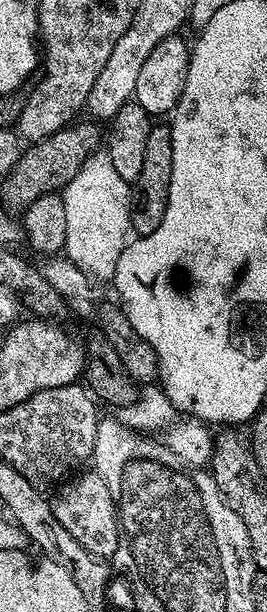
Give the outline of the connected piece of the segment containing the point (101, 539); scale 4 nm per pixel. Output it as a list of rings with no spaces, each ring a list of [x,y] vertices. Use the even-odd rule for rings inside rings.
[[[81,471],[74,477],[63,481],[51,495],[51,511],[62,524],[66,532],[86,548],[92,555],[109,559],[113,552],[117,550],[119,530],[119,518],[116,515],[117,505],[115,503],[114,490],[112,490],[105,478],[100,476],[99,471]]]

